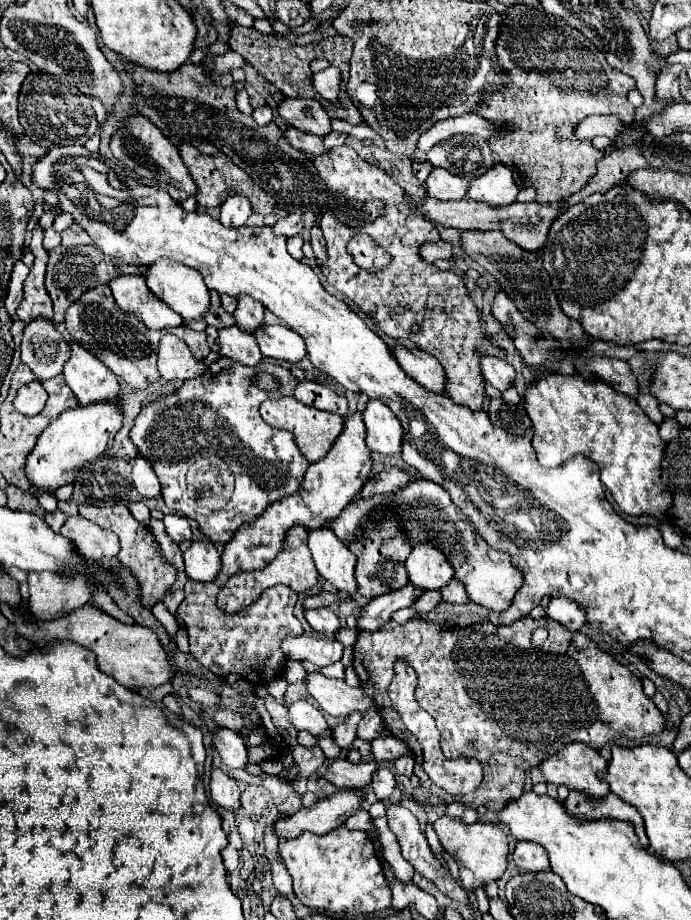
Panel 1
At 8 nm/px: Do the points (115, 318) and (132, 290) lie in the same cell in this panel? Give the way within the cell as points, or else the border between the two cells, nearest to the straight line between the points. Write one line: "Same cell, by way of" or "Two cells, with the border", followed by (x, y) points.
Two cells, with the border (108, 285), (120, 310), (134, 315), (150, 330), (156, 331), (184, 326)

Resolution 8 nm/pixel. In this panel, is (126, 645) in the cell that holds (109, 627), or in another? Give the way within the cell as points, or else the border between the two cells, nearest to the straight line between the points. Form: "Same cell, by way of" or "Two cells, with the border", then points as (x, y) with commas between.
Same cell, by way of (119, 637)

